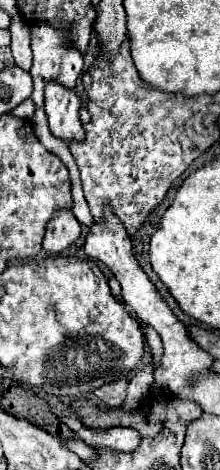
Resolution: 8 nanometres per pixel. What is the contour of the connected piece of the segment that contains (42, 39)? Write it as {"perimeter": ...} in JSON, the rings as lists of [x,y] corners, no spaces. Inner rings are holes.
{"perimeter":[[[38,20],[30,24],[30,48],[34,54],[34,62],[30,68],[30,76],[34,80],[34,92],[32,92],[32,102],[36,108],[42,108],[44,104],[44,86],[48,80],[60,80],[64,86],[74,86],[80,72],[82,72],[82,54],[80,50],[72,44],[70,40],[70,28],[58,28],[50,24],[48,20]]]}

